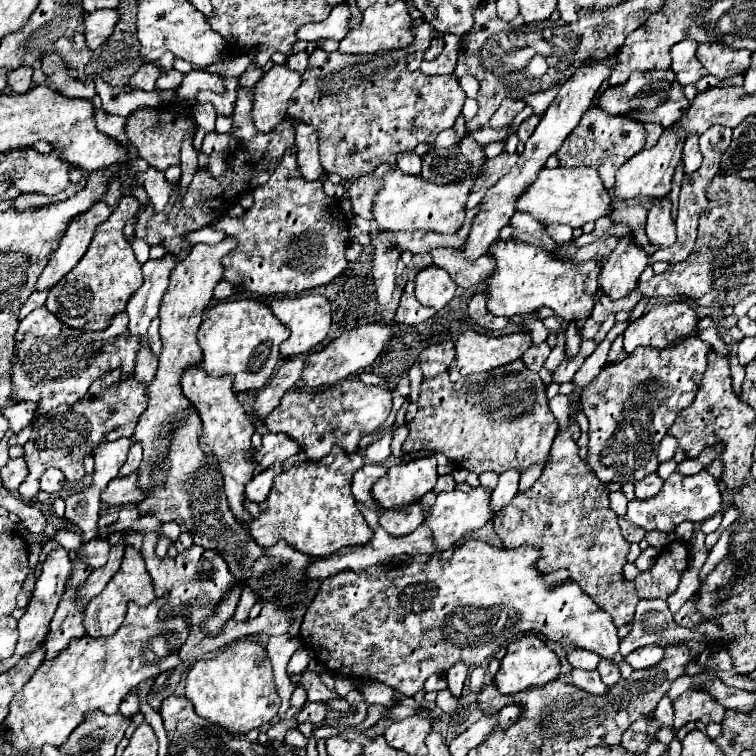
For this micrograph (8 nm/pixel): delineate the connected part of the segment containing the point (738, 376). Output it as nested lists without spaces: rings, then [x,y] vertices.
[[[731,356],[731,376],[733,376],[733,390],[740,395],[741,384],[743,384],[743,376],[745,376],[745,370],[743,370],[743,366],[739,364],[739,360],[737,360],[735,356]]]

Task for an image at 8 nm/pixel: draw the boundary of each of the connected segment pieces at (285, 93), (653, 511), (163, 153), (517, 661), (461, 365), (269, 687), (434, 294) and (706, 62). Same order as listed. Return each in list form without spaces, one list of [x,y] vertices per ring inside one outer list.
[[[275,64],[253,86],[253,122],[259,132],[271,132],[287,116],[287,102],[299,88],[301,80],[297,72],[291,72],[285,64]]]
[[[699,472],[693,476],[681,476],[681,474],[671,474],[665,482],[663,488],[659,490],[657,496],[649,500],[633,500],[629,502],[625,520],[631,524],[645,528],[645,530],[661,530],[661,532],[671,532],[677,528],[677,524],[691,520],[691,522],[703,522],[715,514],[721,512],[721,492],[717,488],[717,482],[711,474]]]
[[[181,102],[163,104],[157,108],[141,106],[127,116],[125,134],[127,134],[129,144],[139,152],[139,156],[143,160],[149,162],[151,168],[165,172],[169,166],[179,164],[179,152],[181,152],[183,140],[191,138],[195,134],[195,118],[193,118],[191,106],[181,104]]]
[[[521,636],[507,646],[507,654],[501,660],[501,668],[499,668],[493,684],[497,686],[497,690],[501,694],[517,694],[517,692],[523,692],[527,688],[543,686],[543,684],[555,680],[559,676],[559,670],[561,670],[559,656],[553,650],[549,650],[541,638]]]
[[[475,330],[463,332],[457,342],[457,354],[449,366],[451,380],[459,380],[469,374],[489,372],[497,366],[509,364],[531,346],[531,336],[527,332],[515,332],[507,336],[483,336]]]
[[[233,642],[211,660],[195,662],[187,672],[185,696],[191,700],[201,718],[237,736],[267,724],[273,716],[277,716],[281,706],[281,698],[273,684],[271,660],[265,648],[257,642]]]
[[[437,266],[423,268],[415,278],[415,298],[423,306],[431,306],[435,310],[445,308],[455,296],[455,290],[457,286],[449,274]]]
[[[707,42],[697,48],[697,60],[719,80],[743,74],[749,68],[751,52],[749,50],[733,50],[729,46]]]

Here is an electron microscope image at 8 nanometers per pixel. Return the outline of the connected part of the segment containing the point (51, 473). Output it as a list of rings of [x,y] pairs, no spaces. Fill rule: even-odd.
[[[49,468],[49,470],[45,470],[43,472],[43,476],[41,476],[41,490],[43,492],[47,492],[47,494],[51,494],[51,496],[55,496],[55,494],[59,494],[61,492],[61,488],[65,486],[65,476],[63,476],[63,472],[61,470],[55,470],[55,468]]]

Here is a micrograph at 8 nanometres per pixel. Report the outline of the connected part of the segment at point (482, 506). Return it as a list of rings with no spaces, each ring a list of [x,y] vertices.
[[[473,488],[469,492],[441,492],[437,494],[435,504],[429,508],[423,526],[427,526],[433,534],[433,544],[443,552],[447,548],[451,548],[457,540],[469,536],[471,532],[479,530],[481,526],[485,526],[491,520],[491,512],[489,512],[489,498],[491,492],[485,488]]]

